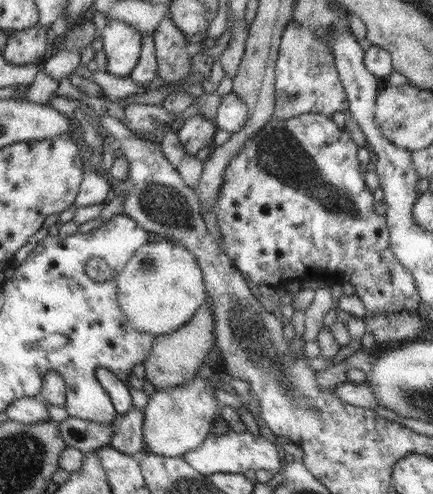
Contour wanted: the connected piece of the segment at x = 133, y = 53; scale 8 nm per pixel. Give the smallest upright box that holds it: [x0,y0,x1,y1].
[99,21,142,77]

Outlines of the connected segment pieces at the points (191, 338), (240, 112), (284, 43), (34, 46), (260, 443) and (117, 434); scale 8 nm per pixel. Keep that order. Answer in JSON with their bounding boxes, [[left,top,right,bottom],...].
[[144,297,218,389],[212,92,248,134],[275,20,349,119],[3,23,48,65],[182,430,282,475],[109,409,145,457]]

